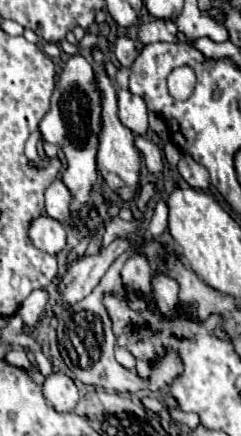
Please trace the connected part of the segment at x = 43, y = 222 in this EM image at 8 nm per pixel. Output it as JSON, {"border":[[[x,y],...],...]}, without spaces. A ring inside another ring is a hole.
{"border":[[[41,214],[41,216],[33,218],[29,222],[27,234],[29,234],[33,246],[37,246],[39,250],[43,250],[47,254],[57,254],[65,248],[63,226],[47,214]]]}

